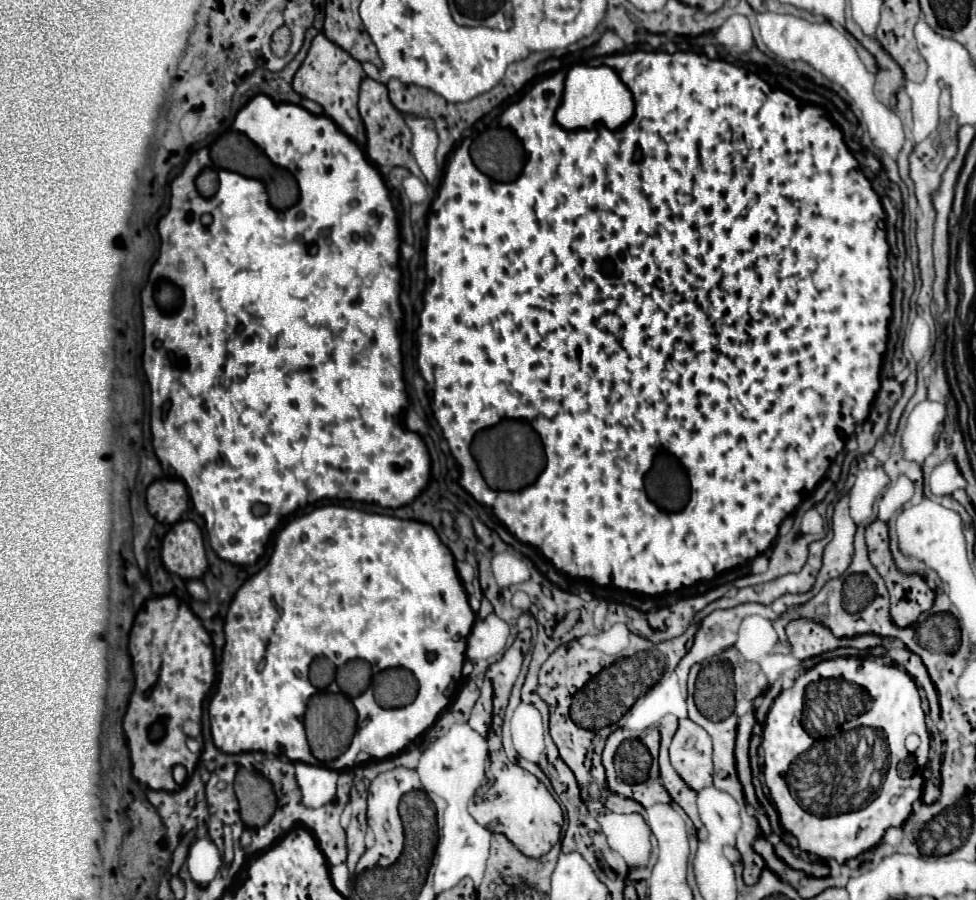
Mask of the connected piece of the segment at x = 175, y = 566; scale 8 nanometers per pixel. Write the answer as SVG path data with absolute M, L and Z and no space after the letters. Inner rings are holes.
M191 520L175 522L163 538L163 564L181 578L199 578L207 570L205 544L199 526Z

